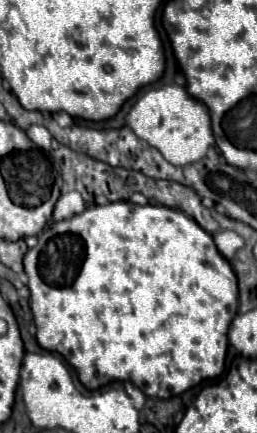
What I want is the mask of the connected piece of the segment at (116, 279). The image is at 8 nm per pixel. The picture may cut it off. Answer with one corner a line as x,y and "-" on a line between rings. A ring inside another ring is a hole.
115,201
107,205
87,207
83,213
73,215
71,219
53,223
47,231
43,231
39,235
39,243
27,251
23,265
29,277
27,285
31,285
31,311
37,327
39,345
47,351
59,353
75,369
79,381
87,389
99,389
111,381
129,381
135,387
139,387
147,397
167,399
171,395
179,395
199,385
205,379
213,379
223,373
225,355
229,347
227,329
231,319
237,315
237,277
229,261
223,259
223,255
219,255
219,249
211,239
211,233
203,231
195,223
195,219
191,219
189,215
183,215
183,211
163,207
163,205
135,205
131,201

